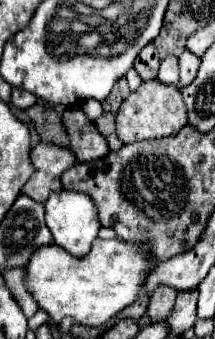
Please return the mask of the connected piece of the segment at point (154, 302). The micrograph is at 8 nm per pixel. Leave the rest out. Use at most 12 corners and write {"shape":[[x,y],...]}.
{"shape":[[158,286],[148,304],[148,316],[162,322],[174,310],[176,290]]}

